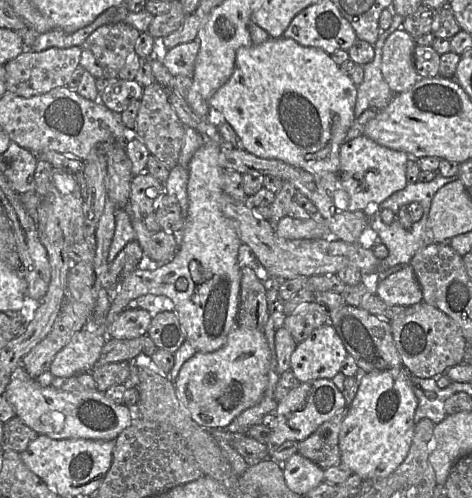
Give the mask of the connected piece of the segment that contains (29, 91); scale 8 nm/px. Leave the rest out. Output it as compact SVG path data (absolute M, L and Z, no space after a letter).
M51 47L40 52L24 50L6 63L6 89L18 96L29 98L48 93L54 88L67 86L72 73L80 67L82 47Z

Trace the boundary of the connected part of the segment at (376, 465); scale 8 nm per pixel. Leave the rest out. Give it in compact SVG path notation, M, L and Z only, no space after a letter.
M404 367L366 373L361 380L339 432L341 463L363 480L381 479L389 476L406 458L414 435L413 421L418 400L411 382L412 375Z

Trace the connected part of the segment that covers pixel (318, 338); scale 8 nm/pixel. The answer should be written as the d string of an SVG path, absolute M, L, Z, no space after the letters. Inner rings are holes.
M328 322L296 345L289 370L300 383L332 379L340 371L347 354L334 326Z

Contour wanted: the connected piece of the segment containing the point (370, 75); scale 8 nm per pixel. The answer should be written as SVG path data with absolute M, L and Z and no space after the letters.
M394 13L390 27L384 31L380 29L379 37L373 45L374 58L371 62L363 65L364 78L357 87L355 120L345 136L345 141L363 135L365 125L384 109L396 95L382 75L382 48L388 36L402 27L404 19L405 17Z

